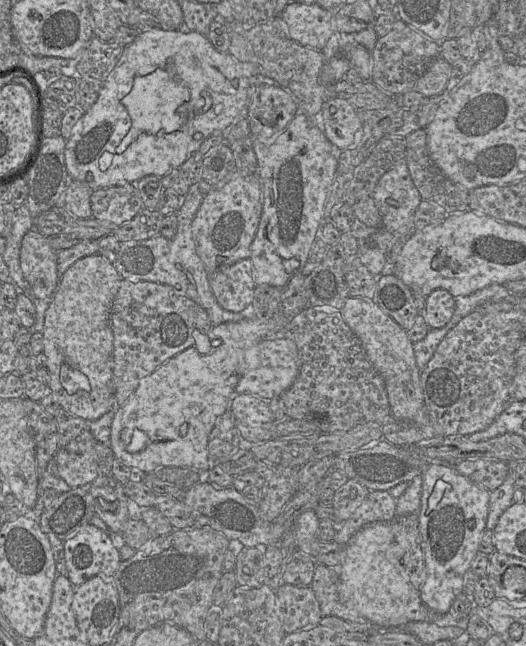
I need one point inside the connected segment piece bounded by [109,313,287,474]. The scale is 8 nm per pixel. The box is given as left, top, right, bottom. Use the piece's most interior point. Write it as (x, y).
(166, 422)

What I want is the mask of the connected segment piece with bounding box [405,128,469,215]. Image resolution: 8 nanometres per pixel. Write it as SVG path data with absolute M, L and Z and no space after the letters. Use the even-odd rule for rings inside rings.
M421 128L407 135L405 145L405 161L421 199L436 202L444 208L448 215L469 210L469 191L448 178L431 159L428 151L426 129Z

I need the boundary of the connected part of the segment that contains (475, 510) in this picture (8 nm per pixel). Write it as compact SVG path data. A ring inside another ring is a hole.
M430 464L423 473L421 506L418 512L419 531L425 554L426 579L420 589L423 603L432 611L446 614L456 596L463 592L463 578L470 569L471 562L478 551L489 511L490 492L467 477L463 476L450 464Z

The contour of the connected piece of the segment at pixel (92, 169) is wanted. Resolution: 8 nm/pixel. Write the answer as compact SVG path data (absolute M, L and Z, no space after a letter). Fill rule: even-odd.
M181 27L178 30L163 30L153 28L140 33L136 40L127 46L120 61L102 84L95 104L84 113L75 124L71 136L66 140L65 166L68 176L72 179L85 182L92 191L99 188L109 188L117 185L136 184L145 176L154 175L162 178L174 169L180 169L185 160L197 152L202 142L214 133L226 131L237 119L246 117L246 107L249 102L249 89L254 84L258 68L247 62L241 62L229 53L220 53L211 44L209 39L193 31Z

